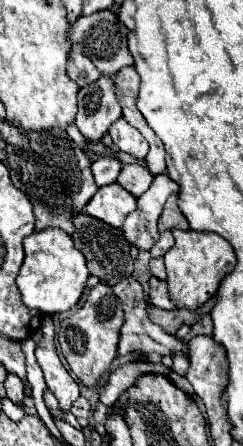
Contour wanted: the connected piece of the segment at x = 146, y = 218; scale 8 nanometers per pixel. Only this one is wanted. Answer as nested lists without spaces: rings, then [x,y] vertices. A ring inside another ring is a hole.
[[[162,173],[156,175],[150,189],[138,197],[136,211],[130,213],[122,225],[124,239],[130,245],[136,245],[142,251],[150,251],[150,247],[158,241],[160,233],[156,229],[156,221],[170,193],[178,193],[178,185],[166,173]]]

